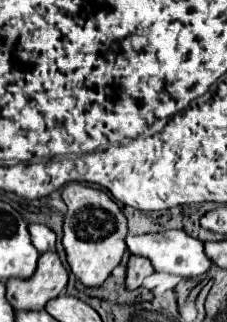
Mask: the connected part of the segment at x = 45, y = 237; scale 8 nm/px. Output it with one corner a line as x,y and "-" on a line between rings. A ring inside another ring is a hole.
30,224
28,226
28,232
30,232
30,240
34,244
34,248
42,254
42,252
48,252
48,250
54,250
54,244
56,244
56,234
44,226
44,224

